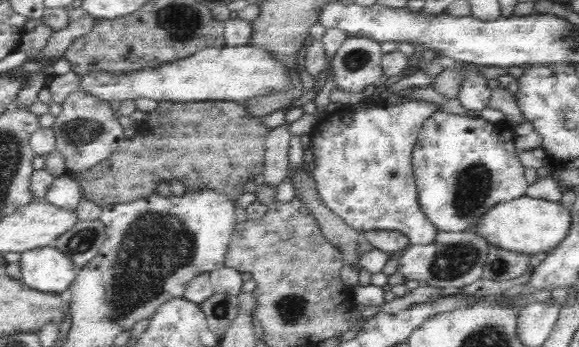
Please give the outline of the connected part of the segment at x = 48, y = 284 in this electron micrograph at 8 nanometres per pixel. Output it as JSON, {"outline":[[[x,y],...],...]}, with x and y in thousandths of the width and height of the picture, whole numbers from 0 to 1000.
{"outline":[[[93,706],[59,715],[35,732],[35,810],[52,833],[107,844],[130,798],[124,749]]]}

